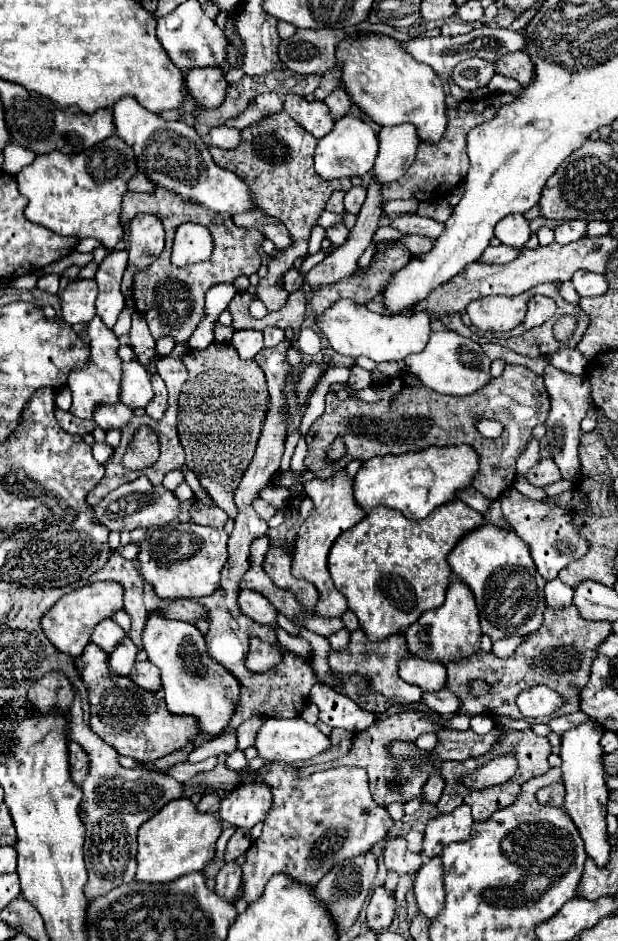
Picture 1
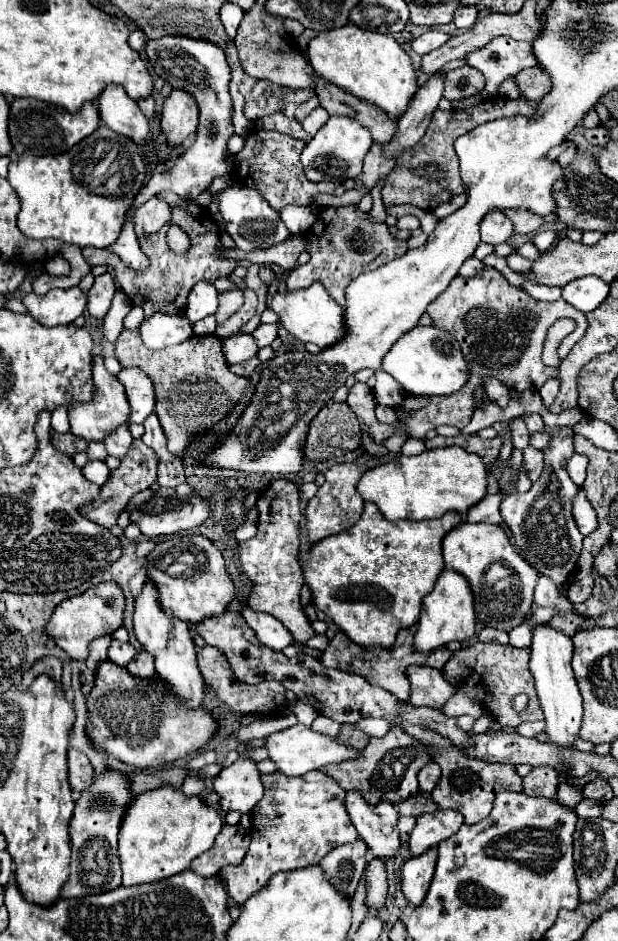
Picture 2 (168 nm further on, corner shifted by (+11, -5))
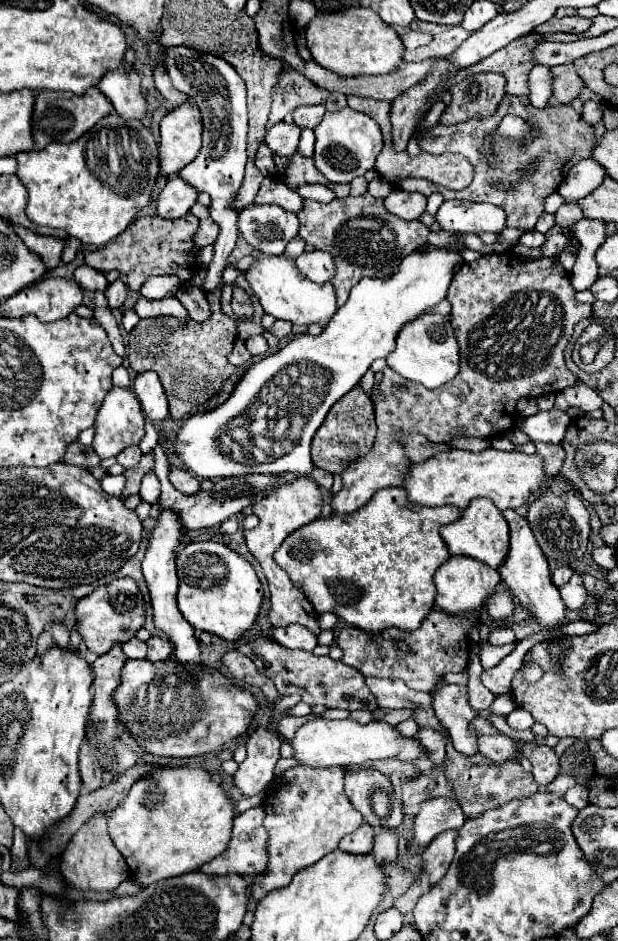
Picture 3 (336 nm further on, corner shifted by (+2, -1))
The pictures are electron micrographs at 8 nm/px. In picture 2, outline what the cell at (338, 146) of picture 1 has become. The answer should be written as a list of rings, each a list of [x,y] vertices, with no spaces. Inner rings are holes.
[[[331,117],[319,131],[317,135],[305,145],[301,153],[301,163],[305,169],[307,179],[311,181],[333,181],[333,183],[343,183],[345,179],[355,179],[361,173],[363,159],[367,151],[371,149],[373,139],[371,133],[359,121],[351,117]]]

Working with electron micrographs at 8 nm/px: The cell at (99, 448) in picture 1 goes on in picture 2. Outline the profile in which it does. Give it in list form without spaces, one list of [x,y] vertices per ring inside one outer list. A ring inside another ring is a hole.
[[[87,461],[83,467],[83,475],[93,483],[103,485],[109,477],[109,467],[105,465],[105,461]]]

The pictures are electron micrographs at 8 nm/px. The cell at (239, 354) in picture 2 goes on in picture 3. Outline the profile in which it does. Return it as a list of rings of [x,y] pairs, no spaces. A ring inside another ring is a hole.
[[[256,335],[256,337],[248,337],[246,341],[246,349],[254,355],[254,357],[264,357],[268,353],[268,343],[262,335]]]

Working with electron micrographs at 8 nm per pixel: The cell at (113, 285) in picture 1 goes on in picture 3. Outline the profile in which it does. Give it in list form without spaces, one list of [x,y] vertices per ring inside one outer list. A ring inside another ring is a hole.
[[[118,279],[116,283],[108,285],[108,291],[106,291],[106,299],[108,299],[108,307],[110,309],[118,309],[124,305],[126,301],[126,293],[128,293],[128,287],[124,285],[122,279]]]

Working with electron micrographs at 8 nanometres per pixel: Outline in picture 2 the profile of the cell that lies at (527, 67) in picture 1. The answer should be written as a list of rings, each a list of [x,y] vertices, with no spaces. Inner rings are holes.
[[[539,67],[523,69],[511,79],[521,89],[521,97],[531,99],[531,101],[539,101],[551,87],[551,81],[549,81],[547,73],[543,73],[543,69],[539,69]]]

